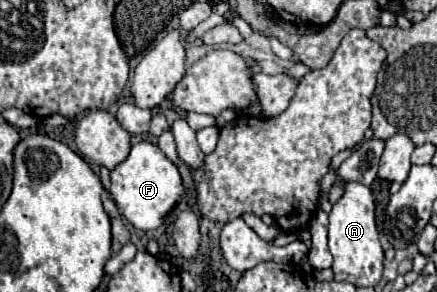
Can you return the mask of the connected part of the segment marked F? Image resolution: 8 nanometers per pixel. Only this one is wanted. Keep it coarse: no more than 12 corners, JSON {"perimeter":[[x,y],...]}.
{"perimeter":[[140,141],[110,171],[136,229],[158,229],[184,195],[178,167]]}

